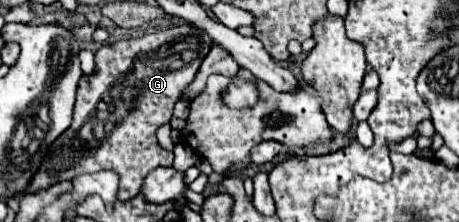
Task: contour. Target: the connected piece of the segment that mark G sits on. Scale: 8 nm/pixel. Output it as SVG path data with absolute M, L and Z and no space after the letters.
M176 24L166 30L148 32L140 38L124 38L104 44L94 52L94 72L82 76L78 84L78 98L74 108L72 126L54 142L52 150L46 154L40 170L36 172L28 192L48 188L56 182L72 180L84 172L114 170L120 176L118 200L132 200L144 182L144 176L160 166L172 166L174 154L164 150L156 140L156 130L170 122L174 104L182 100L184 90L192 84L206 52L212 48L212 38L202 28L192 28L192 24Z

